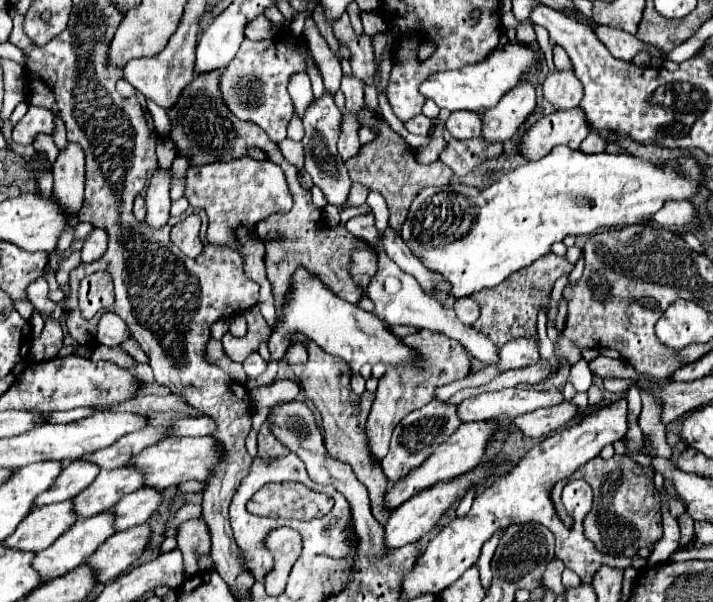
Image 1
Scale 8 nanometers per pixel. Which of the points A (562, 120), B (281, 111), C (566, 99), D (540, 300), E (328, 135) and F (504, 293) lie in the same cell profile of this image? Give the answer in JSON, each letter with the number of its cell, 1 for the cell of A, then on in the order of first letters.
{"A":1,"B":2,"C":3,"D":4,"E":5,"F":4}

